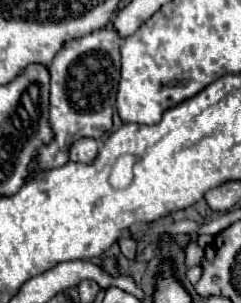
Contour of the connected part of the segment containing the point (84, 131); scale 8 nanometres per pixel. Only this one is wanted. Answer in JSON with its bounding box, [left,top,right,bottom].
[25,28,121,182]

